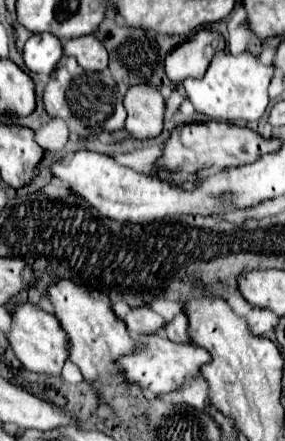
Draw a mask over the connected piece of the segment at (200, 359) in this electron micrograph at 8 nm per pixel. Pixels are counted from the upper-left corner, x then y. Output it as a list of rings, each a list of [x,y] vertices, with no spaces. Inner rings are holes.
[[[157,335],[157,337],[147,337],[147,343],[139,343],[137,351],[129,357],[123,357],[119,365],[123,365],[123,371],[129,381],[139,383],[145,391],[153,395],[167,395],[167,393],[179,391],[187,379],[197,377],[201,373],[201,367],[209,361],[211,361],[211,355],[203,347],[193,343],[189,345],[173,343]]]

